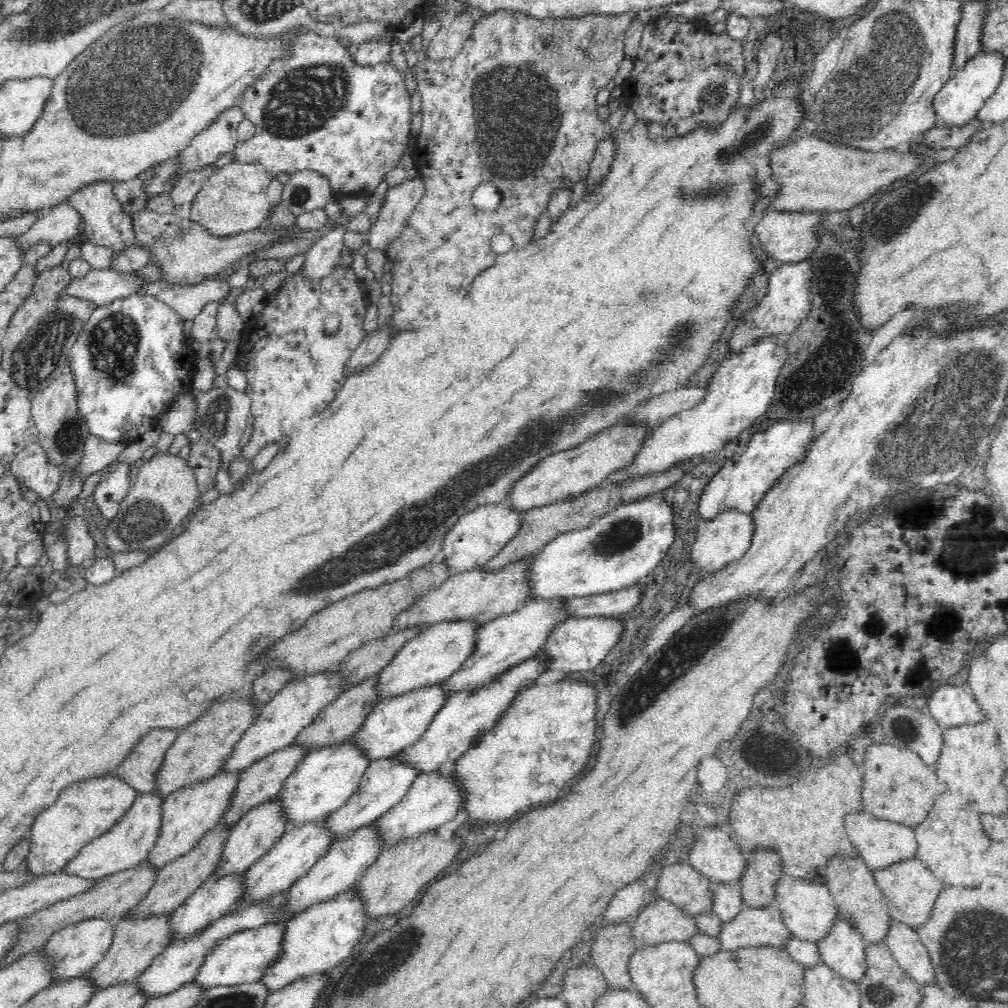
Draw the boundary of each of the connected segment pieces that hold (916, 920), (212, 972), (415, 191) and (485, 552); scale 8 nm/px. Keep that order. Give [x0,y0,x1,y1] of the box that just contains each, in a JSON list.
[[873,858,942,929],[194,924,284,991],[364,175,425,251],[438,503,522,573]]

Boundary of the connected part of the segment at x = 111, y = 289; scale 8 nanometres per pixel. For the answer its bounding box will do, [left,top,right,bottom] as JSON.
[56,268,144,307]

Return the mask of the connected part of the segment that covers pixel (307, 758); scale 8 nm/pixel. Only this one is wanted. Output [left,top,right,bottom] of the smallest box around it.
[277,741,370,828]

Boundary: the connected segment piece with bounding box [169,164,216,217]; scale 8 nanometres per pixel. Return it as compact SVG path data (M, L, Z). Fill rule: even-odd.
M214 164L192 172L186 172L175 185L174 191L170 194L173 212L181 217L188 217L191 212L191 206L196 198L200 188L203 187L203 181L214 174L216 168Z

